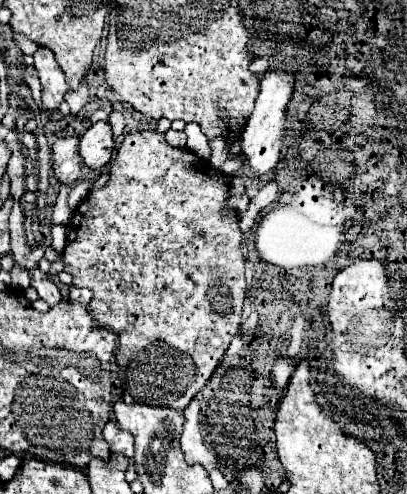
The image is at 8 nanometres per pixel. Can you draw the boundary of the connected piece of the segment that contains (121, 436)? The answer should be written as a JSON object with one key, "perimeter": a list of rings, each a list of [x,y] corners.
{"perimeter":[[[112,420],[104,426],[104,440],[108,442],[112,452],[120,452],[120,454],[124,454],[128,458],[134,456],[134,442],[132,442],[130,432],[118,428],[118,424],[112,422]]]}

